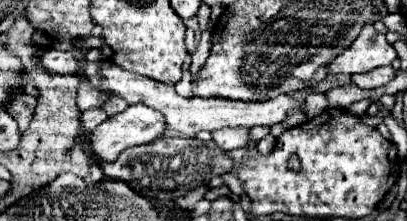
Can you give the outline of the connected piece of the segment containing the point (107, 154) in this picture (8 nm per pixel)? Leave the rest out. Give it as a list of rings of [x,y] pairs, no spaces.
[[[138,102],[138,104],[132,104],[128,106],[124,112],[116,114],[116,116],[110,116],[108,120],[104,120],[98,128],[94,128],[92,136],[90,136],[90,150],[94,152],[96,158],[100,160],[116,160],[118,154],[126,148],[132,148],[132,146],[138,146],[138,144],[148,144],[150,140],[156,140],[160,136],[164,136],[164,130],[166,130],[166,120],[160,112],[148,108],[146,104]]]

